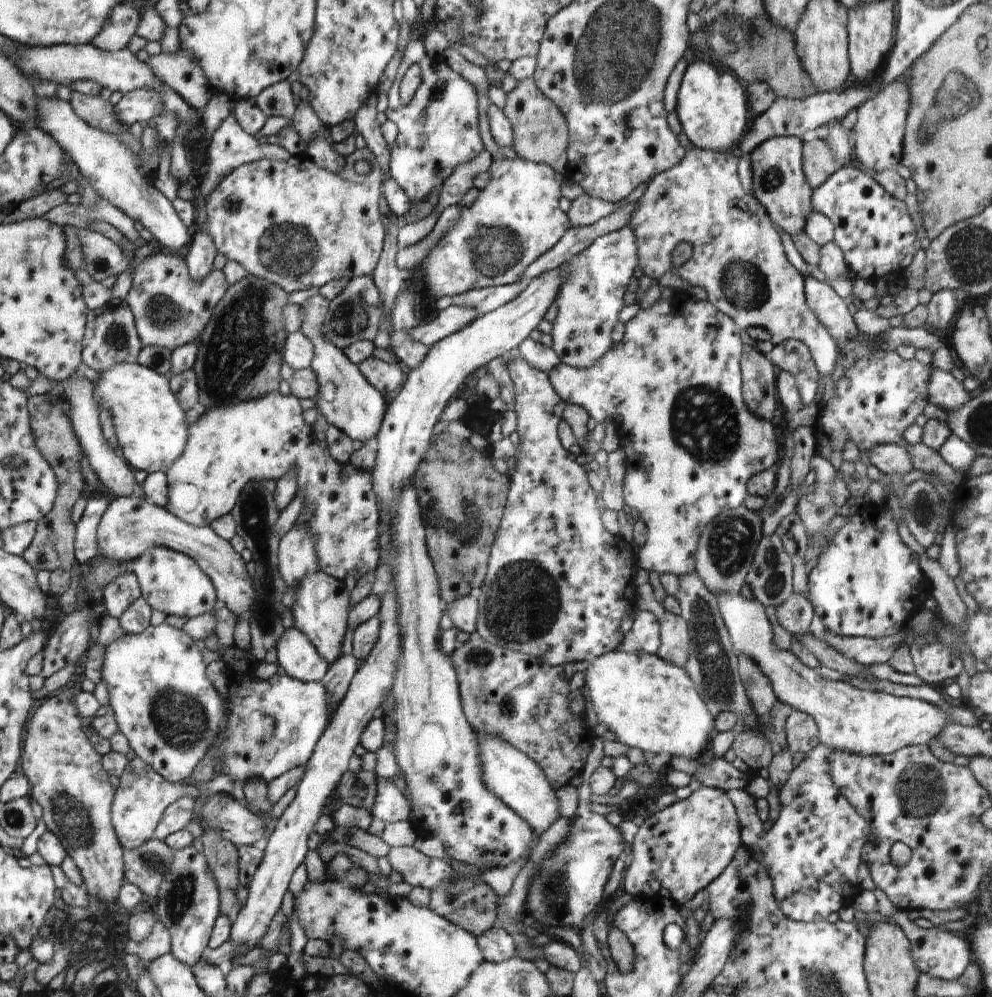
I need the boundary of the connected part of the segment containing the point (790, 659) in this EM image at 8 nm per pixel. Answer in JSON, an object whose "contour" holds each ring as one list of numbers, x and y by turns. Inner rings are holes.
{"contour":[[740,592,732,594,732,596,730,594,716,594,715,597,724,624,730,634,734,654,738,659,740,656,749,658,752,664,762,670,770,680,778,701,787,704,794,711,802,711,804,714,808,714,816,722,819,742,826,744,828,748,832,748,834,751,862,754,862,756,888,755,906,748,906,746,929,745,942,732,942,728,951,722,948,710,940,708,936,704,909,697,891,696,876,690,861,690,845,681,824,680,818,674,818,670,808,668,795,655,795,651,780,650,774,646,774,632,772,623,766,614,766,608,754,597,752,600,748,600]]}

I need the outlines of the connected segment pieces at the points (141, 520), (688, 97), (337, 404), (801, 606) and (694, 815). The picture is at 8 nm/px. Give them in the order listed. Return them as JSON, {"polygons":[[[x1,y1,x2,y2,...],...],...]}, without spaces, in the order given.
{"polygons":[[[118,496,114,499,98,526,99,546,102,556,112,562,134,561,154,546,164,546,189,555,213,580,218,600,222,600,238,619,247,617,256,602,253,580,247,572,247,566,228,540,220,538,209,526,196,527,183,522,146,497]],[[695,60,687,66,677,93,675,111,688,140,695,147,714,152,730,150,748,130,753,116,745,83,728,72,719,74,713,65,703,60]],[[314,292,302,304,302,322,300,332,314,344,314,360,310,368,317,374,318,396,314,399,320,412,330,425,337,426,352,440,366,442,369,438,377,438,382,421,385,420,384,398,377,387,372,386,369,380,360,372,358,365,352,364,341,348,334,346,333,342,326,340,322,334,322,322,329,309,329,301,320,293]],[[793,592,784,604,776,607,776,616,782,628,797,637,809,632,814,610,805,595]],[[702,785,698,790,692,791,688,798,679,799,644,820,631,843,632,864,625,868,623,875,626,894,639,896,644,883,654,879,670,892,671,899,679,906,689,906,690,900,700,890,704,890,724,872,726,866,734,860,738,847,743,846,737,810,726,793,727,791]]]}

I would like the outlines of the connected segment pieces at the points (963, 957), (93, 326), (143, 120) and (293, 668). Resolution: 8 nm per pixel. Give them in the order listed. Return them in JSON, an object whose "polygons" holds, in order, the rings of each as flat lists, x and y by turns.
{"polygons":[[[896,908,894,922,904,931,904,934,912,944,912,958,918,966,920,973,932,976,932,978,940,978,942,980,956,980,964,974,964,970,968,968,970,961,973,960,971,944,968,940,954,936,950,931,942,931,938,927,930,929,920,928,908,918,908,911]],[[110,299,104,306,90,310,89,320,86,322,84,352,82,353,86,366,98,372,104,372,116,364,137,363,142,349,134,314,126,299]],[[140,88,123,95,114,110,124,126,130,127,134,122,144,125,162,114,162,98,150,88]],[[295,627,284,632,284,636,276,644,276,651,278,651,277,664,284,668,286,675,297,679,299,682,319,682,329,672,329,662,322,658,322,655,313,646,308,636]]]}

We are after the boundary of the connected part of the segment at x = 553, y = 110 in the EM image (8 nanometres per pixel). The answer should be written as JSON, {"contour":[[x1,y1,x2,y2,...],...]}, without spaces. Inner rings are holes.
{"contour":[[533,77,521,80,507,94,502,112,513,128,512,148,517,156,527,161,551,166,558,174,567,171,566,151,568,150,568,120,549,98,536,86]]}

